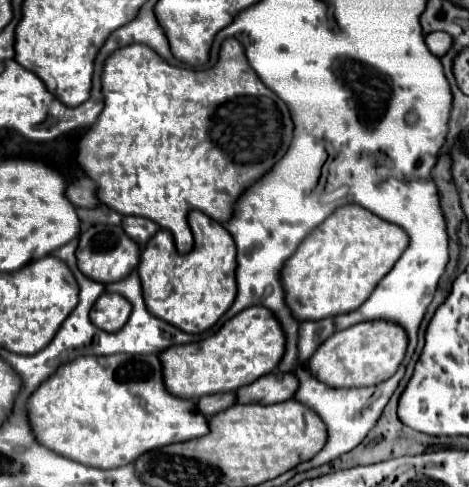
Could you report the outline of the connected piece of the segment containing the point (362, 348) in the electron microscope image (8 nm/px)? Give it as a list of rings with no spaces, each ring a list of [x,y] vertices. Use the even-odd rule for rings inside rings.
[[[373,319],[333,333],[311,357],[309,369],[333,387],[365,387],[387,381],[399,369],[407,351],[407,333],[395,321]]]

